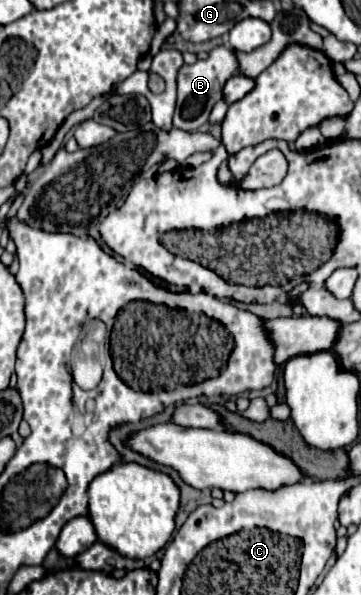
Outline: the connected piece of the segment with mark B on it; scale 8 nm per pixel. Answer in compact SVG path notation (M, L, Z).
M224 45L210 51L208 59L198 59L194 65L184 63L178 71L178 99L172 125L184 131L196 131L202 127L208 121L214 103L222 99L222 87L232 75L236 75L236 57Z

